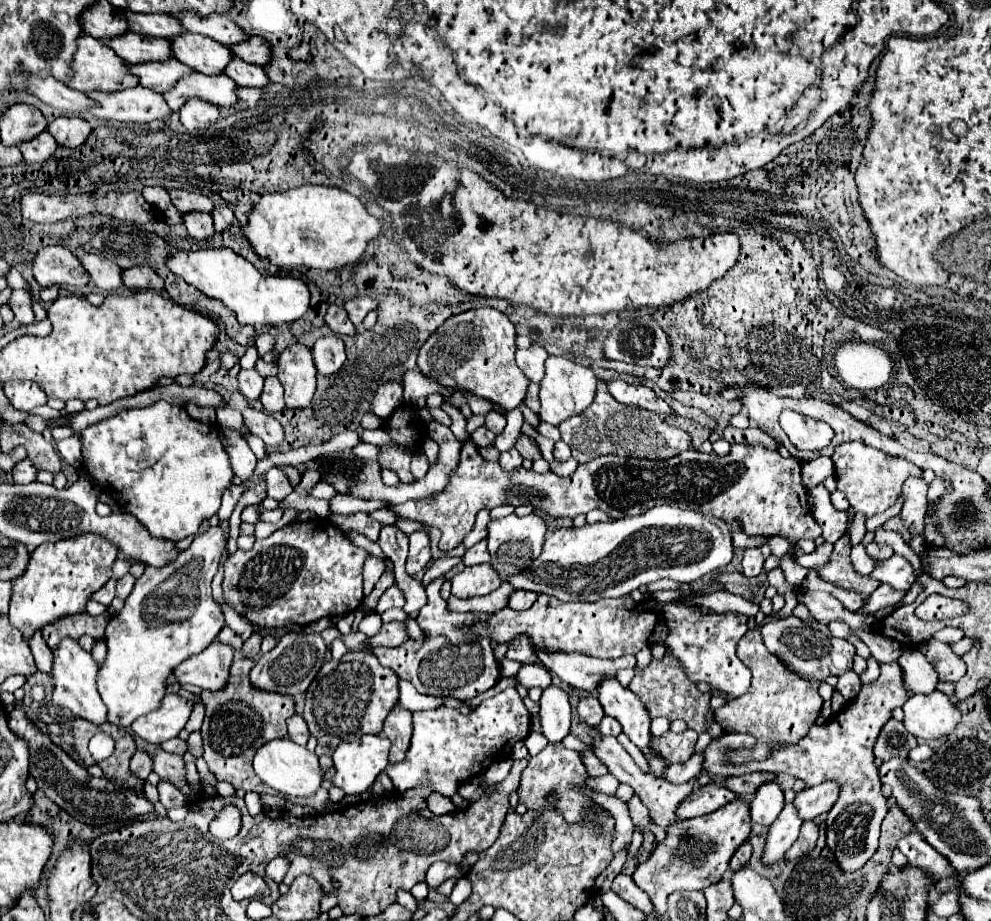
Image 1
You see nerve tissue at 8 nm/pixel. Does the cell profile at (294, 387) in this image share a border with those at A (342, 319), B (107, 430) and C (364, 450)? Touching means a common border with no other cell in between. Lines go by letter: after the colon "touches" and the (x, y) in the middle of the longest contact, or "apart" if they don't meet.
A: apart
B: apart
C: apart

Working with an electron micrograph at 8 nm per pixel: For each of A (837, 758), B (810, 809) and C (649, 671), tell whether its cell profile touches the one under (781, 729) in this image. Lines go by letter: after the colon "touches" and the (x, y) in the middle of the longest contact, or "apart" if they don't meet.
A: touches (754, 744)
B: apart
C: touches (718, 722)

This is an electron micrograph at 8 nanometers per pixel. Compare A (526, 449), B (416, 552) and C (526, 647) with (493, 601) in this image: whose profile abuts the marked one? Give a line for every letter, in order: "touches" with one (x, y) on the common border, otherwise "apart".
A: apart
B: apart
C: apart

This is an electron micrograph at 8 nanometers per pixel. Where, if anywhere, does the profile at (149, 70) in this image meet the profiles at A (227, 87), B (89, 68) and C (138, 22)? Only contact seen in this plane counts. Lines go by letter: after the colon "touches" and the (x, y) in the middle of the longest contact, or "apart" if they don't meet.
A: touches (177, 80)
B: touches (132, 74)
C: apart

